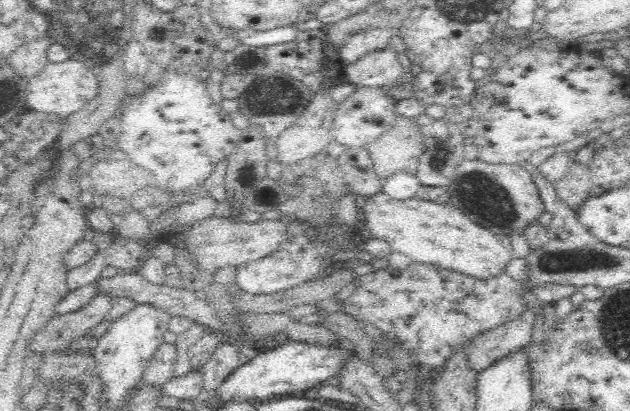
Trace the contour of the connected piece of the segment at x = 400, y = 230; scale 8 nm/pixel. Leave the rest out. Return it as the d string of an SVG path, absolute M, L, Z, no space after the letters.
M378 192L368 198L366 205L361 209L360 217L364 218L366 226L374 238L385 240L390 244L392 252L402 252L412 263L429 265L442 271L446 270L486 281L506 274L509 264L515 259L511 237L484 230L483 226L470 222L462 212L458 212L456 208L452 208L448 204L440 206L440 204L428 200L422 202L418 198L394 200L386 193Z

